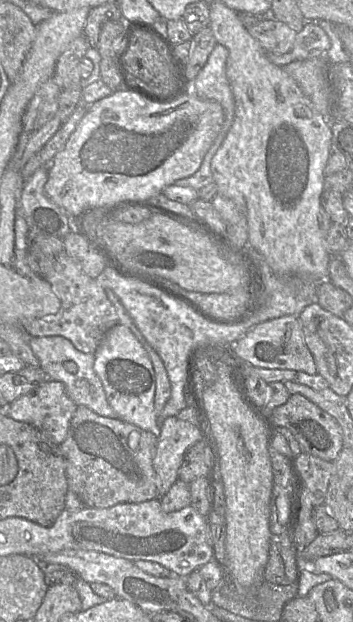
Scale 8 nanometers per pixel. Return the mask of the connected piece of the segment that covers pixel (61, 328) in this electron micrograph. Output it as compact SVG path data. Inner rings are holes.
M64 251L55 256L55 264L44 277L61 301L57 314L23 320L19 325L29 337L62 336L83 353L94 354L105 334L118 324L117 312L106 291L96 279L86 275Z

